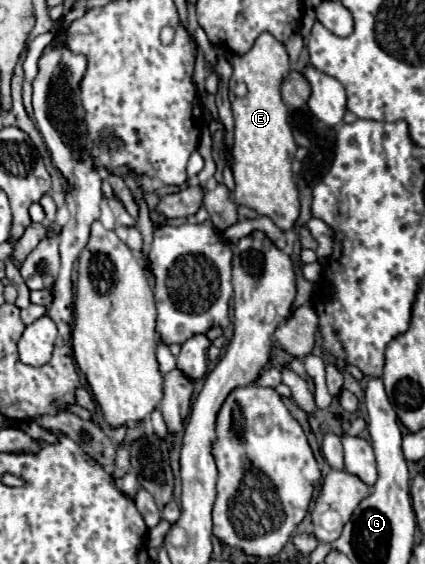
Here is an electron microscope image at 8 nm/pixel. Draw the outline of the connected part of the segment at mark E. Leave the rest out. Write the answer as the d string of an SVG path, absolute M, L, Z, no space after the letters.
M262 33L254 47L246 55L232 55L232 67L234 67L234 81L242 81L248 87L248 95L242 99L232 99L232 113L234 113L234 179L236 187L232 191L232 201L236 205L244 205L254 209L258 215L270 217L276 227L280 227L284 233L290 231L298 219L298 191L292 181L292 159L298 149L292 129L289 124L289 111L282 103L280 97L280 85L290 73L290 61L288 53L282 43L278 43L270 33Z

